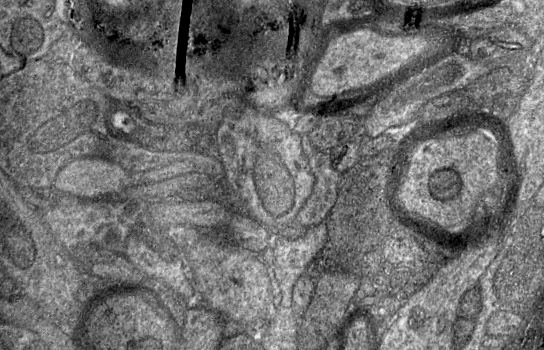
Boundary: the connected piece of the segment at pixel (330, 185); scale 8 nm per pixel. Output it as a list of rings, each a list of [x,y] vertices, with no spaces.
[[[316,150],[308,158],[308,164],[314,175],[314,186],[295,219],[305,227],[316,226],[326,220],[336,201],[341,178],[327,151]]]

